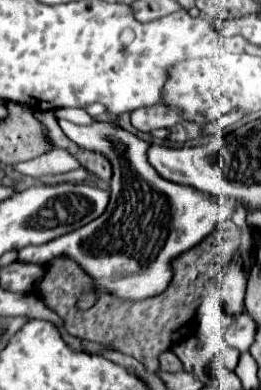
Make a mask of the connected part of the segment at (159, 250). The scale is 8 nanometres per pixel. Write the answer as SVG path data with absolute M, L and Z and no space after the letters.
M60 119L60 127L62 127L64 135L70 141L74 141L80 149L88 149L88 151L100 153L106 159L110 159L110 165L112 165L110 201L108 201L106 211L100 217L96 217L92 223L88 223L88 225L68 233L68 235L62 235L60 239L52 239L50 243L30 245L30 247L20 249L18 251L18 261L22 261L22 263L46 265L54 257L68 255L76 263L80 263L84 267L84 271L88 271L88 275L92 275L94 283L102 291L112 291L122 299L146 299L146 297L162 293L168 287L168 283L172 279L170 261L174 257L178 257L180 253L198 245L206 235L210 235L216 229L216 225L220 221L232 219L236 209L242 207L240 201L236 201L236 199L222 199L222 197L206 195L206 193L202 193L202 191L198 191L190 185L176 185L172 181L162 179L150 167L150 163L146 159L146 149L150 145L146 141L142 141L140 137L136 137L134 133L122 129L116 123L94 121L92 125L76 125L76 123L70 123L66 119Z

